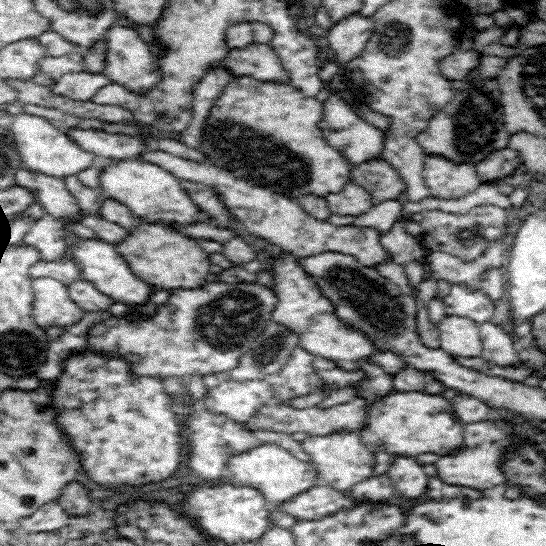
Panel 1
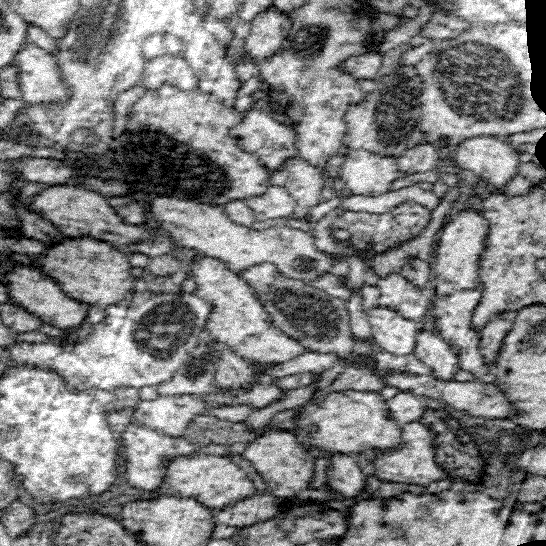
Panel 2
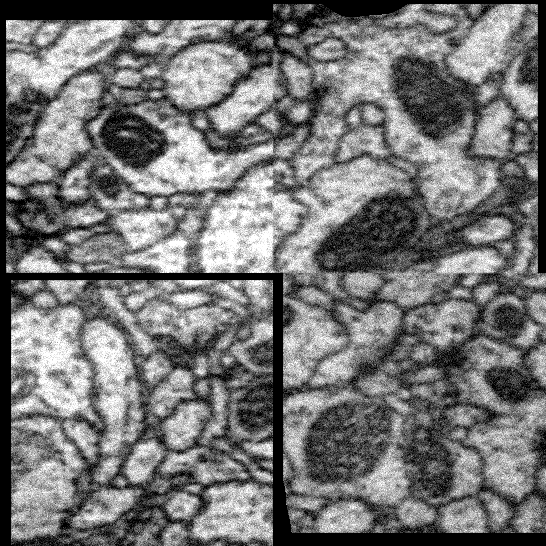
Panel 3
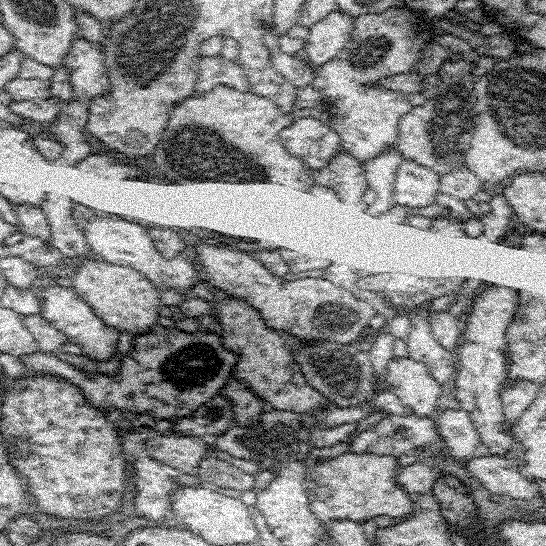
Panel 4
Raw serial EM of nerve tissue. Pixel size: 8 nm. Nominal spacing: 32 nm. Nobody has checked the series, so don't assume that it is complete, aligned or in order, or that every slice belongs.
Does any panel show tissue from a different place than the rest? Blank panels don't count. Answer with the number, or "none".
none

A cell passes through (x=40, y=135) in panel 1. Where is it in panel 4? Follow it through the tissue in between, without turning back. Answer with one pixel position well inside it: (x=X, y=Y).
(x=11, y=149)

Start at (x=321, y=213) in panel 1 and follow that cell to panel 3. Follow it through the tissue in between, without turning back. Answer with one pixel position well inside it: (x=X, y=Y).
(x=45, y=36)

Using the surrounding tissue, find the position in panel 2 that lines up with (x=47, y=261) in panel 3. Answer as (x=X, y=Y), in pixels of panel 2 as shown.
(x=264, y=438)

